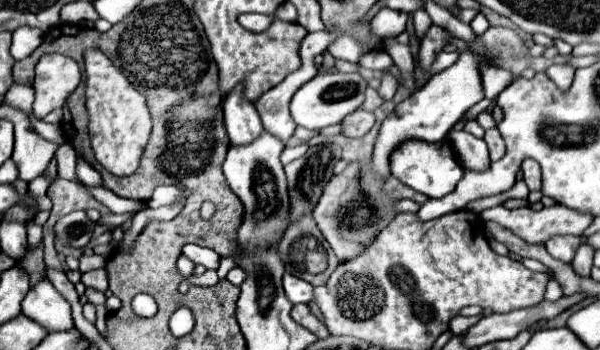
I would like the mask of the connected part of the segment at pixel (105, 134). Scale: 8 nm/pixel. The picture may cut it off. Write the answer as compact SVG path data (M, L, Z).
M97 49L85 51L85 73L87 73L89 135L95 157L113 175L131 175L139 167L139 159L145 151L151 133L151 115L145 97Z

